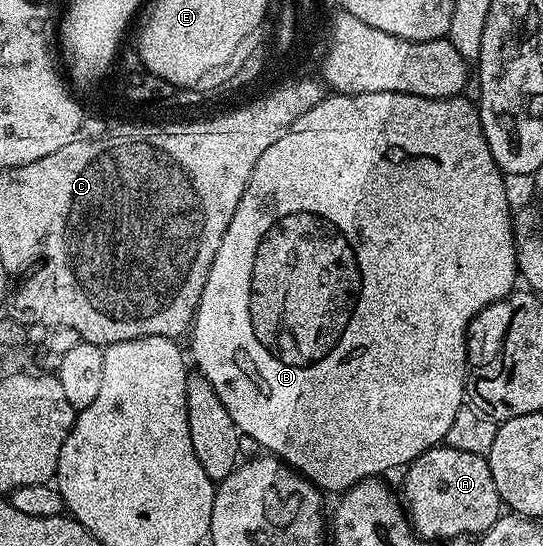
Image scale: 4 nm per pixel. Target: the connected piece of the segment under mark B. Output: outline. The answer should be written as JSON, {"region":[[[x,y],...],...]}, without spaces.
{"region":[[[389,91],[389,92],[388,92],[388,93],[360,93],[360,94],[359,94],[359,95],[340,95],[340,94],[337,94],[337,93],[330,93],[330,94],[327,94],[327,96],[326,96],[326,98],[325,98],[325,99],[321,99],[321,101],[319,101],[319,103],[318,103],[318,104],[316,104],[316,106],[314,106],[314,107],[313,107],[313,108],[312,108],[312,109],[308,109],[308,113],[304,113],[304,117],[300,117],[300,118],[299,118],[299,119],[297,119],[297,120],[296,120],[296,122],[295,122],[295,123],[294,123],[294,124],[293,124],[293,125],[291,125],[291,126],[290,126],[290,129],[289,129],[289,130],[288,130],[288,131],[286,131],[286,132],[285,132],[285,133],[283,133],[283,135],[282,135],[282,136],[281,136],[281,137],[280,137],[280,141],[276,141],[276,142],[274,142],[274,144],[272,144],[272,145],[271,145],[271,146],[270,146],[270,147],[269,147],[269,148],[268,148],[268,149],[264,149],[264,157],[260,157],[260,161],[256,161],[256,169],[252,169],[252,177],[251,177],[251,178],[250,178],[250,180],[249,180],[249,181],[248,181],[248,185],[247,185],[247,186],[246,186],[246,188],[245,188],[245,189],[244,189],[244,197],[240,197],[240,205],[236,205],[236,213],[235,213],[235,214],[234,214],[234,216],[233,216],[233,217],[232,217],[232,221],[231,221],[231,222],[230,222],[230,224],[229,224],[229,225],[228,225],[228,233],[224,233],[224,241],[220,241],[220,249],[216,249],[216,261],[212,261],[212,269],[208,269],[208,281],[204,281],[204,293],[200,293],[200,301],[199,301],[199,302],[198,302],[198,308],[197,308],[197,309],[196,309],[196,313],[195,313],[195,314],[194,314],[194,321],[193,321],[193,323],[191,323],[191,324],[190,324],[190,329],[189,329],[189,332],[188,332],[188,340],[189,340],[189,339],[190,339],[190,351],[189,351],[189,347],[188,347],[188,355],[189,355],[189,358],[190,358],[190,359],[191,359],[191,360],[192,360],[192,363],[193,363],[193,366],[194,366],[194,363],[195,363],[195,365],[196,365],[196,366],[198,366],[198,367],[195,367],[195,368],[196,368],[196,371],[197,371],[197,374],[200,374],[200,375],[203,375],[203,377],[204,377],[204,378],[205,378],[205,379],[207,379],[207,380],[208,380],[208,381],[209,381],[209,383],[210,383],[210,384],[211,384],[211,385],[212,385],[212,389],[216,389],[216,395],[217,395],[217,396],[218,396],[218,397],[220,397],[220,401],[224,401],[224,409],[228,409],[228,417],[232,417],[232,421],[233,421],[233,422],[234,422],[234,424],[235,424],[235,425],[237,425],[237,427],[238,427],[238,429],[239,429],[239,432],[241,432],[241,434],[242,434],[242,435],[243,435],[243,436],[245,436],[245,438],[246,438],[246,435],[247,435],[247,437],[248,437],[248,438],[250,438],[250,439],[251,439],[251,441],[252,441],[252,442],[254,442],[254,443],[259,443],[259,445],[260,445],[260,446],[262,446],[262,447],[259,447],[259,448],[261,448],[261,450],[262,450],[262,451],[263,451],[263,452],[266,452],[266,453],[269,453],[269,454],[271,454],[271,455],[273,455],[273,456],[274,456],[274,458],[276,458],[276,459],[280,459],[280,460],[282,460],[282,462],[284,462],[284,463],[286,463],[286,464],[288,464],[288,466],[290,466],[290,467],[291,467],[291,469],[293,469],[293,470],[295,470],[295,471],[297,471],[297,472],[299,472],[299,473],[301,473],[301,475],[303,475],[303,477],[304,477],[304,478],[306,478],[306,479],[308,479],[308,480],[310,480],[310,482],[311,482],[311,483],[313,483],[313,484],[314,484],[314,486],[315,486],[315,487],[317,487],[317,488],[319,488],[319,489],[321,489],[321,490],[322,490],[322,491],[323,491],[323,492],[326,492],[326,493],[329,493],[329,491],[335,491],[335,493],[341,493],[341,492],[343,492],[343,491],[347,491],[347,490],[348,490],[348,488],[349,488],[349,487],[355,487],[355,485],[356,485],[356,484],[358,484],[358,483],[359,483],[359,482],[360,482],[360,481],[364,481],[364,480],[365,480],[365,479],[372,479],[372,478],[375,478],[375,477],[382,477],[382,476],[385,476],[385,474],[384,474],[384,473],[385,473],[385,471],[394,471],[394,470],[396,470],[396,469],[397,469],[397,467],[399,467],[399,469],[402,469],[402,468],[405,468],[405,467],[406,467],[406,466],[407,466],[407,465],[409,465],[409,464],[411,464],[411,463],[413,463],[413,462],[414,462],[414,460],[416,460],[416,459],[419,459],[419,457],[421,457],[421,456],[422,456],[422,455],[423,455],[423,454],[424,454],[424,453],[425,453],[425,451],[431,451],[431,450],[432,450],[432,449],[433,449],[433,448],[434,448],[434,447],[437,447],[437,446],[439,446],[439,444],[441,444],[441,443],[442,443],[442,442],[443,442],[443,440],[445,440],[445,437],[446,437],[446,434],[447,434],[447,433],[448,433],[448,429],[450,429],[450,428],[451,428],[451,426],[452,426],[452,421],[454,421],[454,420],[455,420],[455,418],[456,418],[456,415],[457,415],[457,413],[458,413],[458,412],[460,412],[460,409],[461,409],[461,407],[462,407],[462,404],[463,404],[463,402],[464,402],[464,400],[465,400],[465,399],[466,399],[466,398],[467,398],[467,395],[468,395],[468,332],[469,332],[469,329],[470,329],[470,322],[471,322],[471,321],[472,321],[472,320],[473,320],[473,319],[474,319],[474,318],[475,318],[475,317],[477,317],[477,315],[478,315],[478,314],[480,314],[480,312],[481,312],[481,311],[483,311],[483,310],[484,310],[484,309],[485,309],[485,307],[487,307],[487,306],[488,306],[488,305],[492,305],[492,304],[493,304],[493,303],[495,303],[495,302],[496,302],[496,301],[500,301],[500,300],[501,300],[501,299],[504,299],[504,298],[507,298],[507,296],[509,296],[509,295],[510,295],[510,294],[511,294],[511,292],[513,292],[513,291],[514,291],[514,290],[515,290],[515,287],[516,287],[516,284],[514,284],[514,282],[516,282],[516,281],[517,281],[517,282],[519,282],[519,279],[520,279],[520,276],[519,276],[519,274],[518,274],[518,258],[517,258],[517,257],[516,257],[516,249],[515,249],[515,248],[514,248],[514,219],[513,219],[513,218],[512,218],[512,211],[511,211],[511,215],[510,215],[510,199],[509,199],[509,197],[508,197],[508,196],[506,196],[506,183],[505,183],[505,182],[506,182],[506,183],[507,183],[507,180],[506,180],[506,179],[505,179],[505,178],[504,178],[504,176],[503,176],[503,173],[502,173],[502,170],[501,170],[501,168],[499,168],[499,167],[498,167],[498,165],[497,165],[497,163],[496,163],[496,161],[495,161],[495,160],[494,160],[494,157],[493,157],[493,155],[492,155],[492,149],[490,149],[490,148],[489,148],[489,147],[488,147],[488,141],[487,141],[487,140],[486,140],[486,137],[485,137],[485,135],[484,135],[484,133],[483,133],[483,132],[482,132],[482,119],[481,119],[481,117],[479,117],[479,116],[478,116],[478,108],[477,108],[477,106],[475,106],[475,104],[474,104],[474,103],[473,103],[473,102],[471,102],[471,103],[469,103],[469,101],[468,101],[468,100],[466,100],[466,97],[455,97],[455,98],[452,98],[452,99],[429,99],[429,98],[428,98],[428,97],[416,97],[416,96],[415,96],[415,95],[405,95],[405,94],[404,94],[404,93],[396,93],[396,92],[395,92],[395,91]]]}

